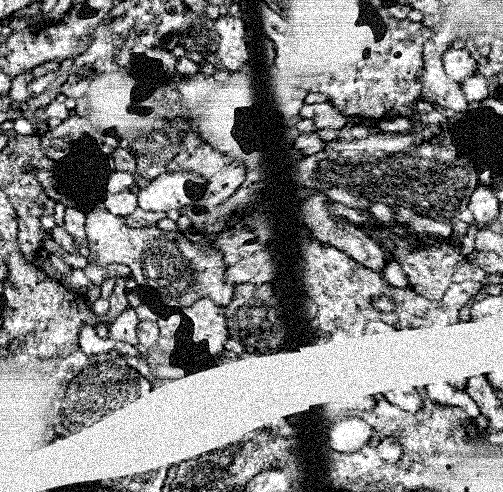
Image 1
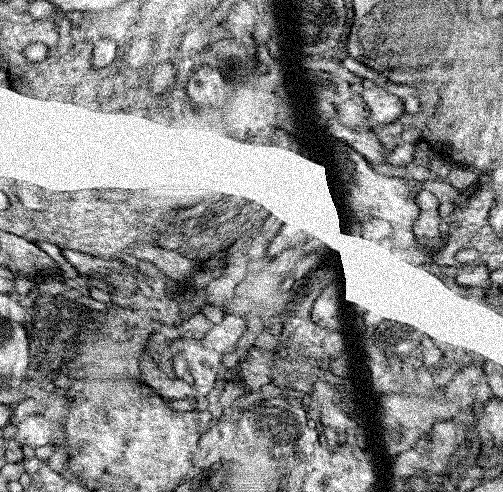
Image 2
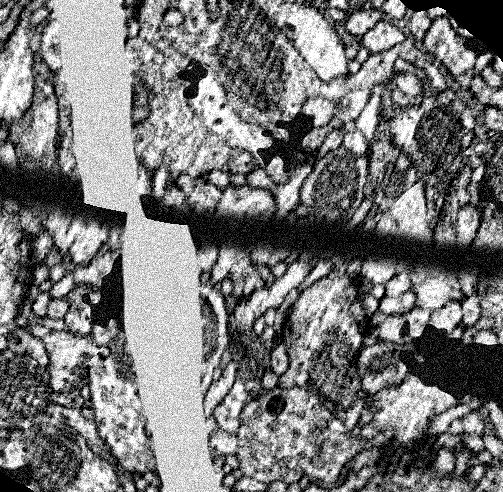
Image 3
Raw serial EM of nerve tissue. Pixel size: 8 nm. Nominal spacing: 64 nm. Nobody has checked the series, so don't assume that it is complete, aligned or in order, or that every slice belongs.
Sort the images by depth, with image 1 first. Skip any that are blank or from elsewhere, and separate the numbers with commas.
1, 2, 3

